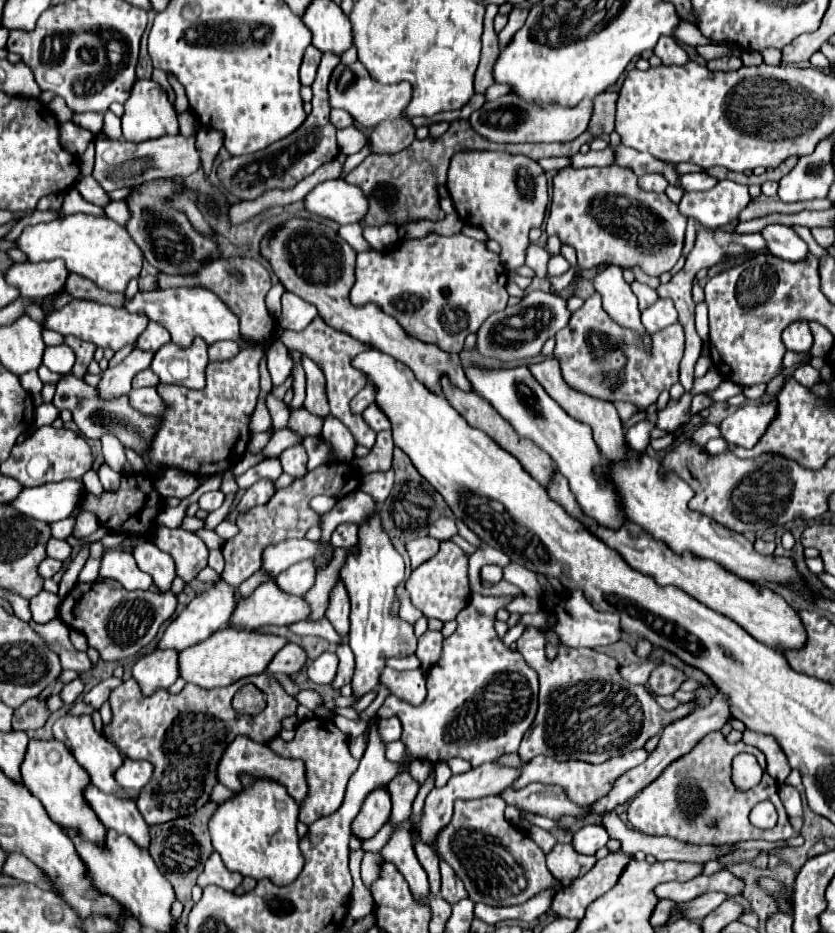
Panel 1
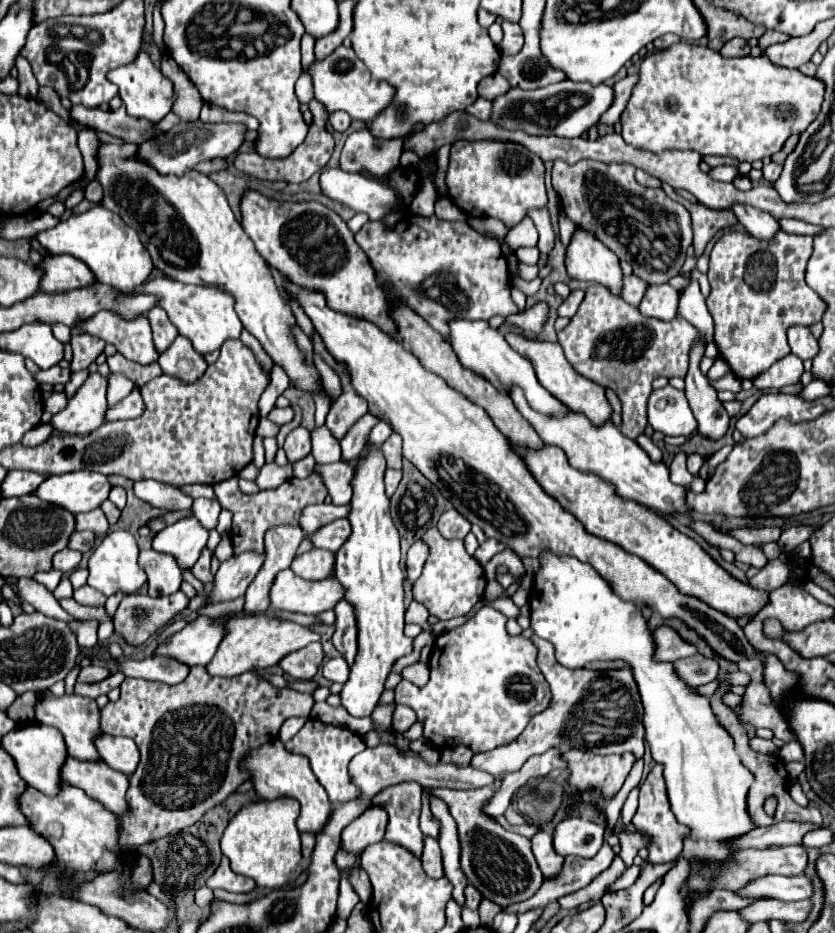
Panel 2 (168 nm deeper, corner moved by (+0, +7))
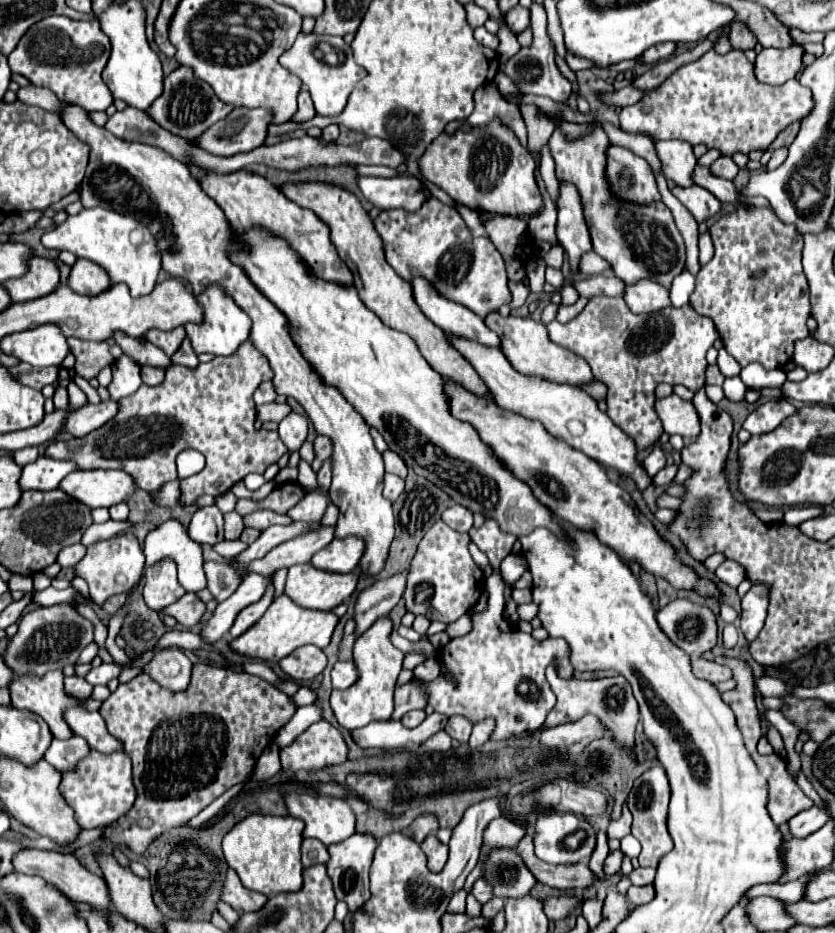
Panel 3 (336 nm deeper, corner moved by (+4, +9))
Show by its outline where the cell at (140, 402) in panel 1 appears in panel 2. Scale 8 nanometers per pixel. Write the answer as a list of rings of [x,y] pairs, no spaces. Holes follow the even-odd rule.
[[[135,388],[129,396],[125,396],[117,406],[107,408],[105,420],[125,420],[125,418],[137,418],[141,416],[145,410],[143,398],[141,398],[141,390]]]

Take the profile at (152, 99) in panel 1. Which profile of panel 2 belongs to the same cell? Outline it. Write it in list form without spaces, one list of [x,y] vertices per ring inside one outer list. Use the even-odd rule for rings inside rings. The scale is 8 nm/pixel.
[[[139,52],[137,60],[133,64],[115,68],[109,72],[109,80],[113,84],[119,86],[119,96],[123,100],[123,104],[127,106],[127,114],[139,120],[149,120],[149,122],[159,122],[173,104],[173,82],[169,78],[165,78],[159,68],[153,66],[153,62],[149,60],[147,52]]]

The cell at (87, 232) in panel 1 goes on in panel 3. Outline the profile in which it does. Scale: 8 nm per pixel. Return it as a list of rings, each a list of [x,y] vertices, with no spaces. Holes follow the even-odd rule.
[[[85,208],[77,216],[67,218],[63,224],[43,234],[43,246],[69,250],[77,258],[93,260],[111,274],[113,282],[125,282],[133,298],[151,294],[161,272],[161,252],[151,230],[133,216],[105,208]]]

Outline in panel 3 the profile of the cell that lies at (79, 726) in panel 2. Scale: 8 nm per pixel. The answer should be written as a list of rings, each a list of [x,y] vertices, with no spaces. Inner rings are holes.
[[[51,670],[51,672],[45,674],[45,676],[35,676],[35,674],[13,676],[11,682],[9,682],[11,704],[13,704],[15,708],[25,708],[25,710],[29,710],[29,712],[41,716],[41,718],[47,722],[51,734],[53,734],[55,738],[61,738],[61,740],[73,736],[73,732],[67,728],[67,724],[65,724],[65,720],[63,720],[63,710],[67,710],[69,706],[77,706],[77,704],[81,704],[81,702],[85,702],[85,704],[89,706],[89,710],[95,710],[95,708],[99,708],[97,704],[101,704],[101,702],[97,702],[97,700],[93,700],[93,698],[87,698],[87,700],[69,698],[69,696],[63,692],[63,678],[65,678],[65,676],[63,676],[63,670]]]

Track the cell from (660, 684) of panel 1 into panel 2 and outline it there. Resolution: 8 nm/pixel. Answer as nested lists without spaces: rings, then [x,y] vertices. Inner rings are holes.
[[[701,654],[677,660],[677,662],[673,662],[673,666],[675,666],[677,676],[683,678],[683,682],[689,684],[689,686],[707,684],[707,682],[715,680],[715,676],[719,672],[717,660],[715,658],[705,658]]]

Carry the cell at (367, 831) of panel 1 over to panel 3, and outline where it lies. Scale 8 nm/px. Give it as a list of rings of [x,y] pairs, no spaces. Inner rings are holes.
[[[353,834],[353,838],[347,838],[339,846],[329,846],[327,874],[333,882],[337,900],[343,900],[351,912],[361,908],[369,900],[369,866],[373,860],[375,846],[377,846],[377,842],[365,834]]]

